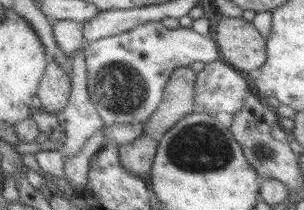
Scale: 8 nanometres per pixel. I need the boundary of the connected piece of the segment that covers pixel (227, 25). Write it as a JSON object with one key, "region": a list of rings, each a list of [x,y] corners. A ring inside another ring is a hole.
{"region":[[[222,17],[216,29],[222,60],[234,69],[248,73],[267,60],[267,39],[244,18]]]}

